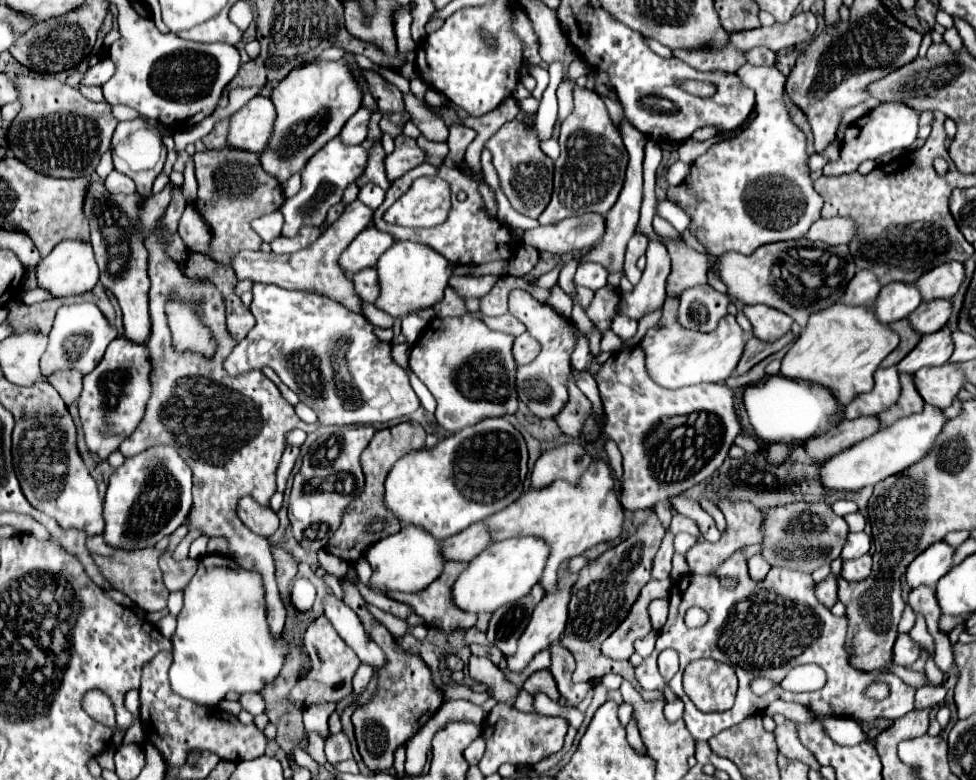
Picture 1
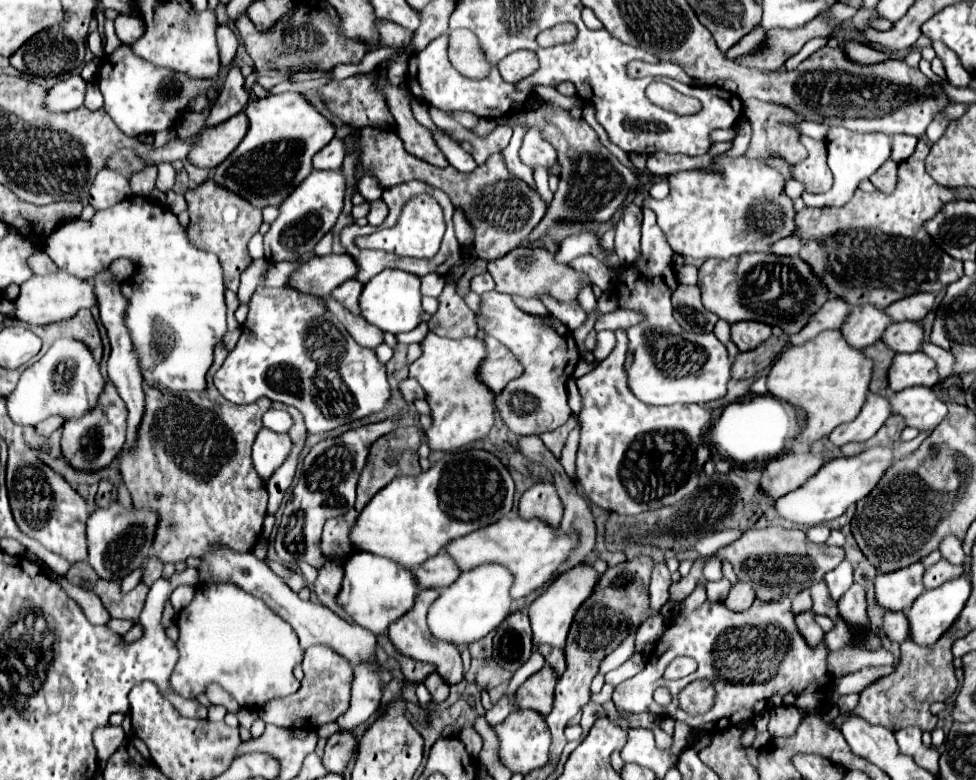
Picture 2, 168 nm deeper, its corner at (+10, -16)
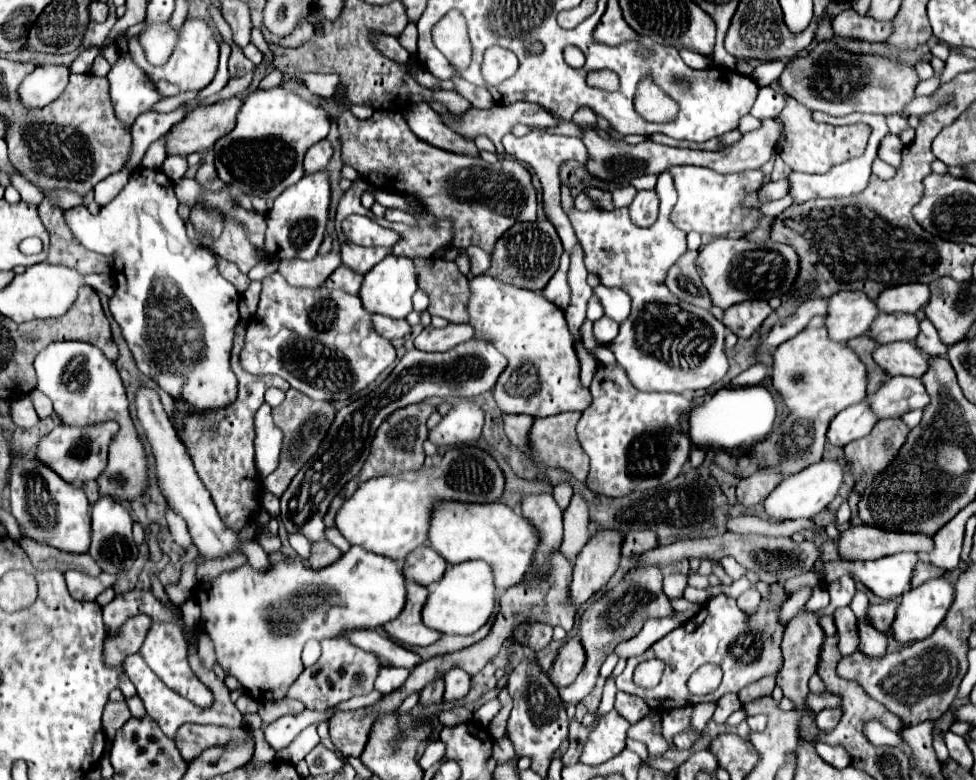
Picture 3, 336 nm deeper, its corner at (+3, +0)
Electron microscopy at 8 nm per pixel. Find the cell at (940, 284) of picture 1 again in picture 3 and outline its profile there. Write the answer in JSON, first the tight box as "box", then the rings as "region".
{"box":[877,284,931,312],"region":[[[901,284],[895,288],[887,288],[879,294],[877,304],[883,312],[917,312],[931,298],[931,290],[927,284]]]}

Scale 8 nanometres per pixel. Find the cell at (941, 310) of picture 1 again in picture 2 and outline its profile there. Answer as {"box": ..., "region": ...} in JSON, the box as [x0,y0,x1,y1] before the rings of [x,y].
{"box":[882,322,924,352],"region":[[[894,322],[884,330],[882,342],[894,352],[916,352],[924,342],[924,332],[918,322]]]}

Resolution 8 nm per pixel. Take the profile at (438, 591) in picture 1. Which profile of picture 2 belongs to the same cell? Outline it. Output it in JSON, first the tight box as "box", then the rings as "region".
{"box":[388,590,462,686],"region":[[[420,590],[416,594],[416,604],[400,618],[396,620],[396,624],[392,624],[390,632],[388,632],[388,638],[392,640],[392,644],[396,646],[396,650],[408,658],[414,658],[414,660],[420,660],[420,662],[430,662],[430,664],[436,664],[438,666],[438,674],[440,678],[452,686],[452,684],[458,684],[462,680],[462,660],[460,660],[460,654],[458,654],[458,648],[454,644],[448,644],[448,642],[440,642],[436,640],[430,632],[428,632],[428,626],[426,626],[426,612],[428,612],[428,606],[436,600],[438,596],[438,590]]]}

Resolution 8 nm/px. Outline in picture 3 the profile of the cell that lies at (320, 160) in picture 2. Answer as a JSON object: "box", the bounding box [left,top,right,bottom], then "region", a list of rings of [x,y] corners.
{"box":[305,138,333,174],"region":[[[325,138],[319,144],[313,144],[305,156],[305,174],[313,174],[317,170],[323,170],[333,156],[333,146]]]}

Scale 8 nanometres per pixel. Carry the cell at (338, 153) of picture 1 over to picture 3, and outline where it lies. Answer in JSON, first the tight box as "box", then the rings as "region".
{"box":[265,170,331,260],"region":[[[319,170],[315,174],[303,176],[299,184],[293,184],[283,194],[279,194],[275,198],[273,208],[265,216],[267,218],[267,236],[265,236],[267,254],[277,260],[315,258],[325,236],[325,226],[329,220],[329,206],[331,206],[331,184],[329,184],[327,170]]]}

